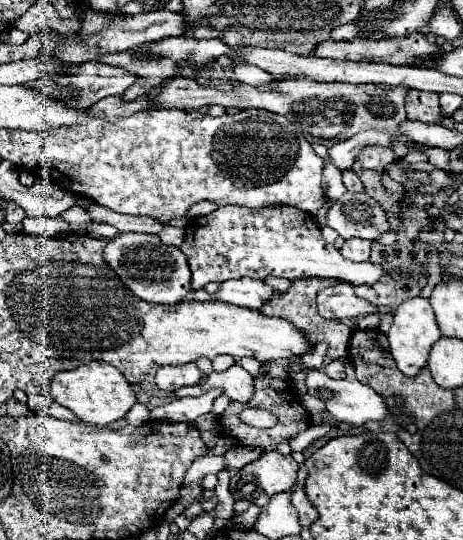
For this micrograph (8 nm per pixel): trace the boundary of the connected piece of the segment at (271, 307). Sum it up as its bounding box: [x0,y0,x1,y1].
[260,278,352,358]

